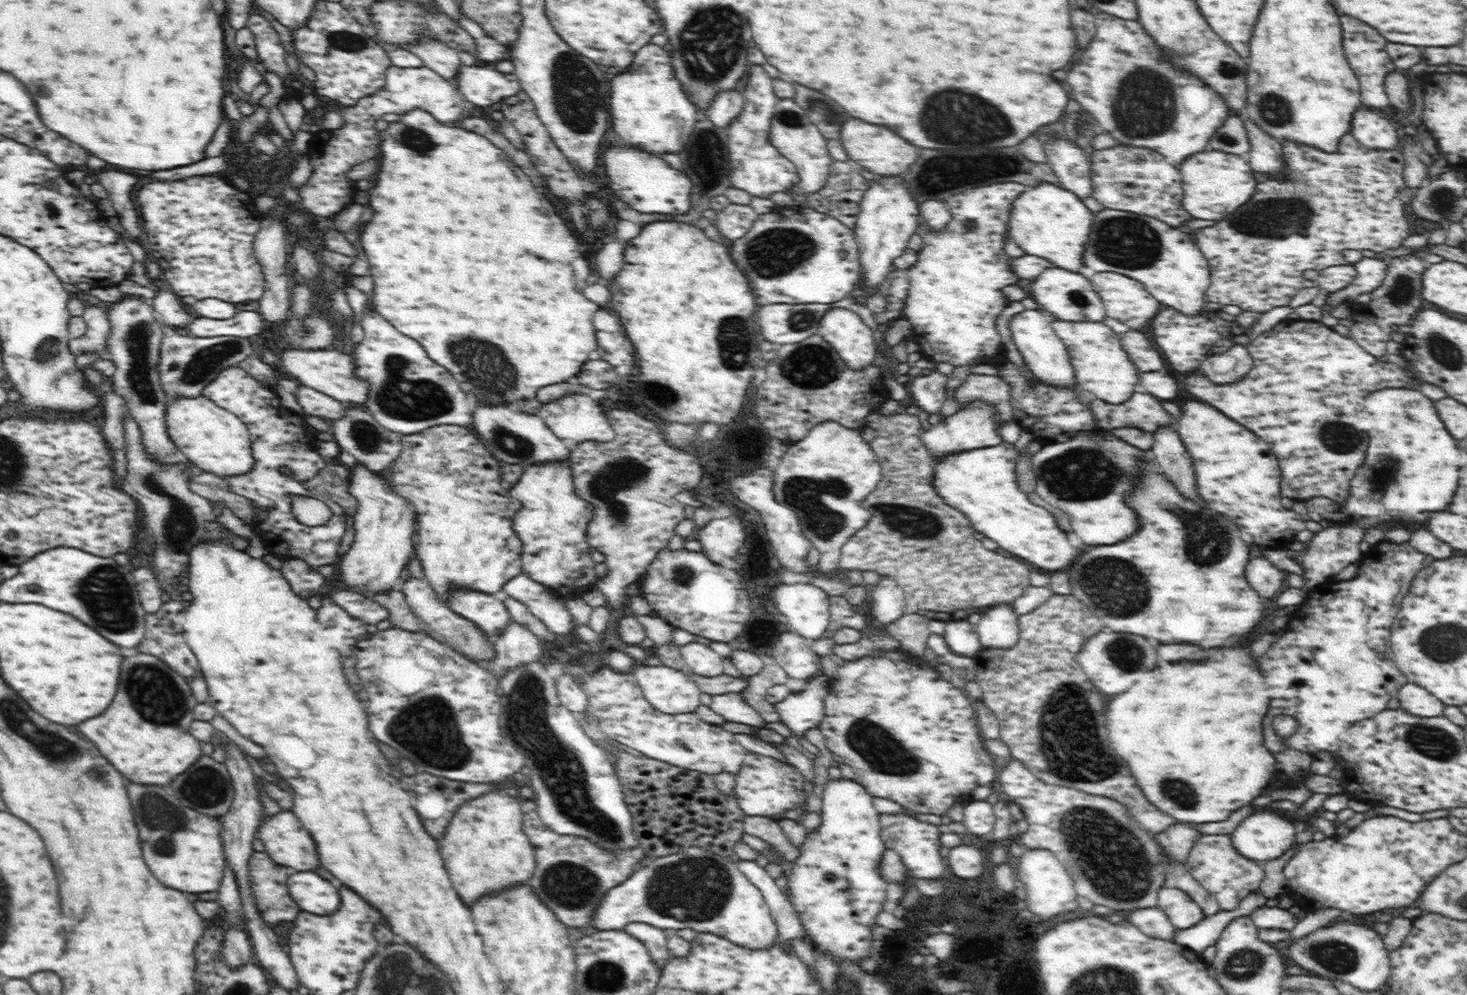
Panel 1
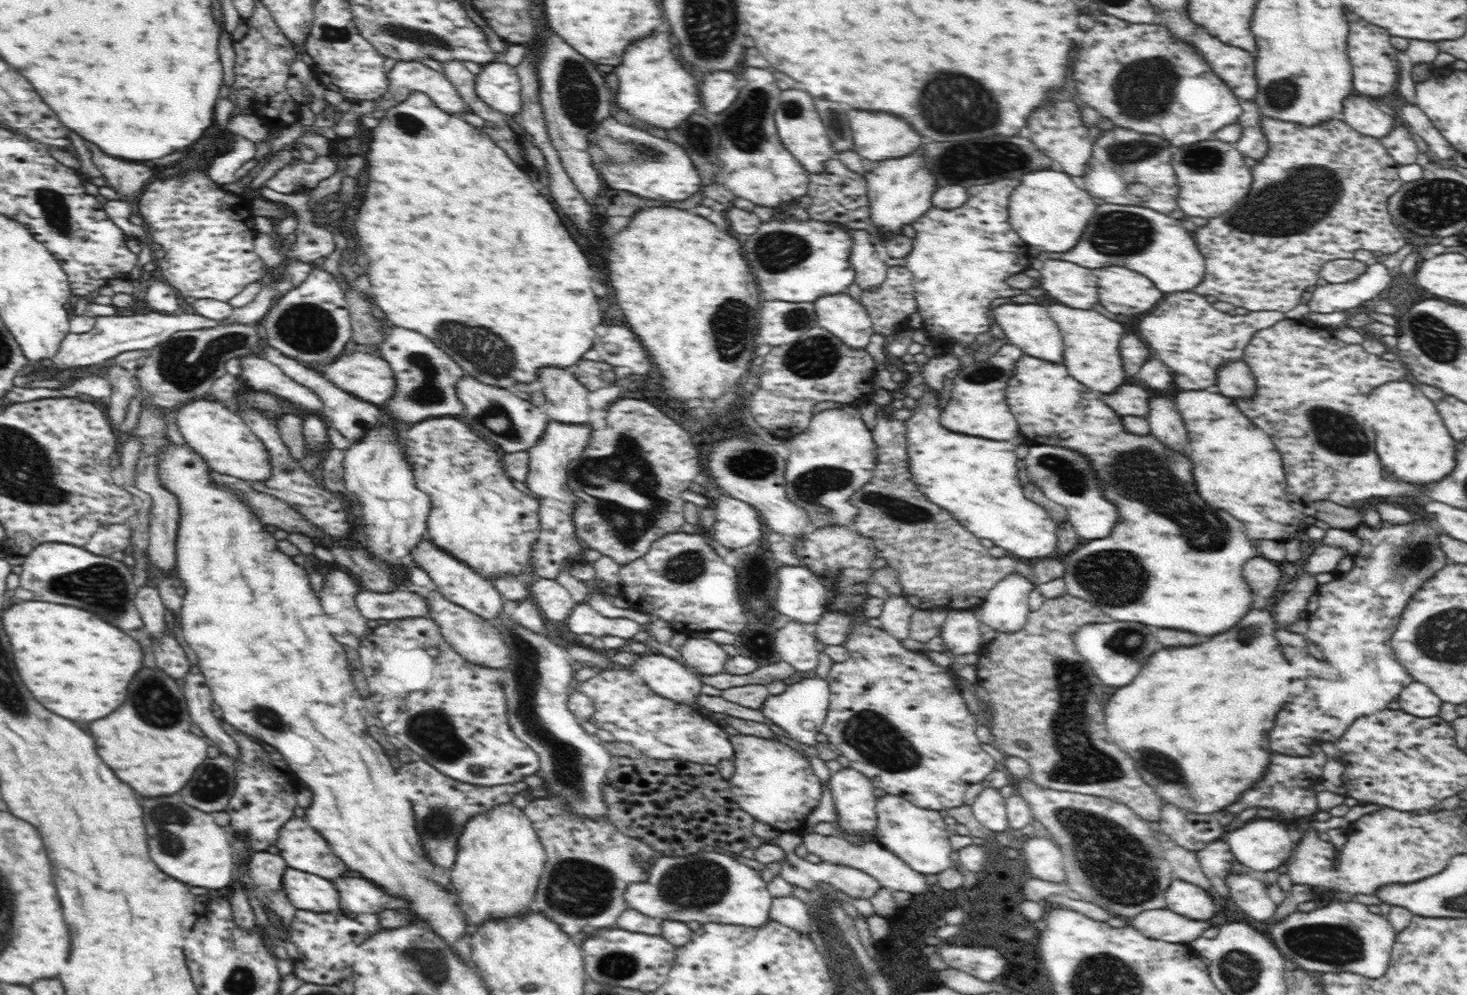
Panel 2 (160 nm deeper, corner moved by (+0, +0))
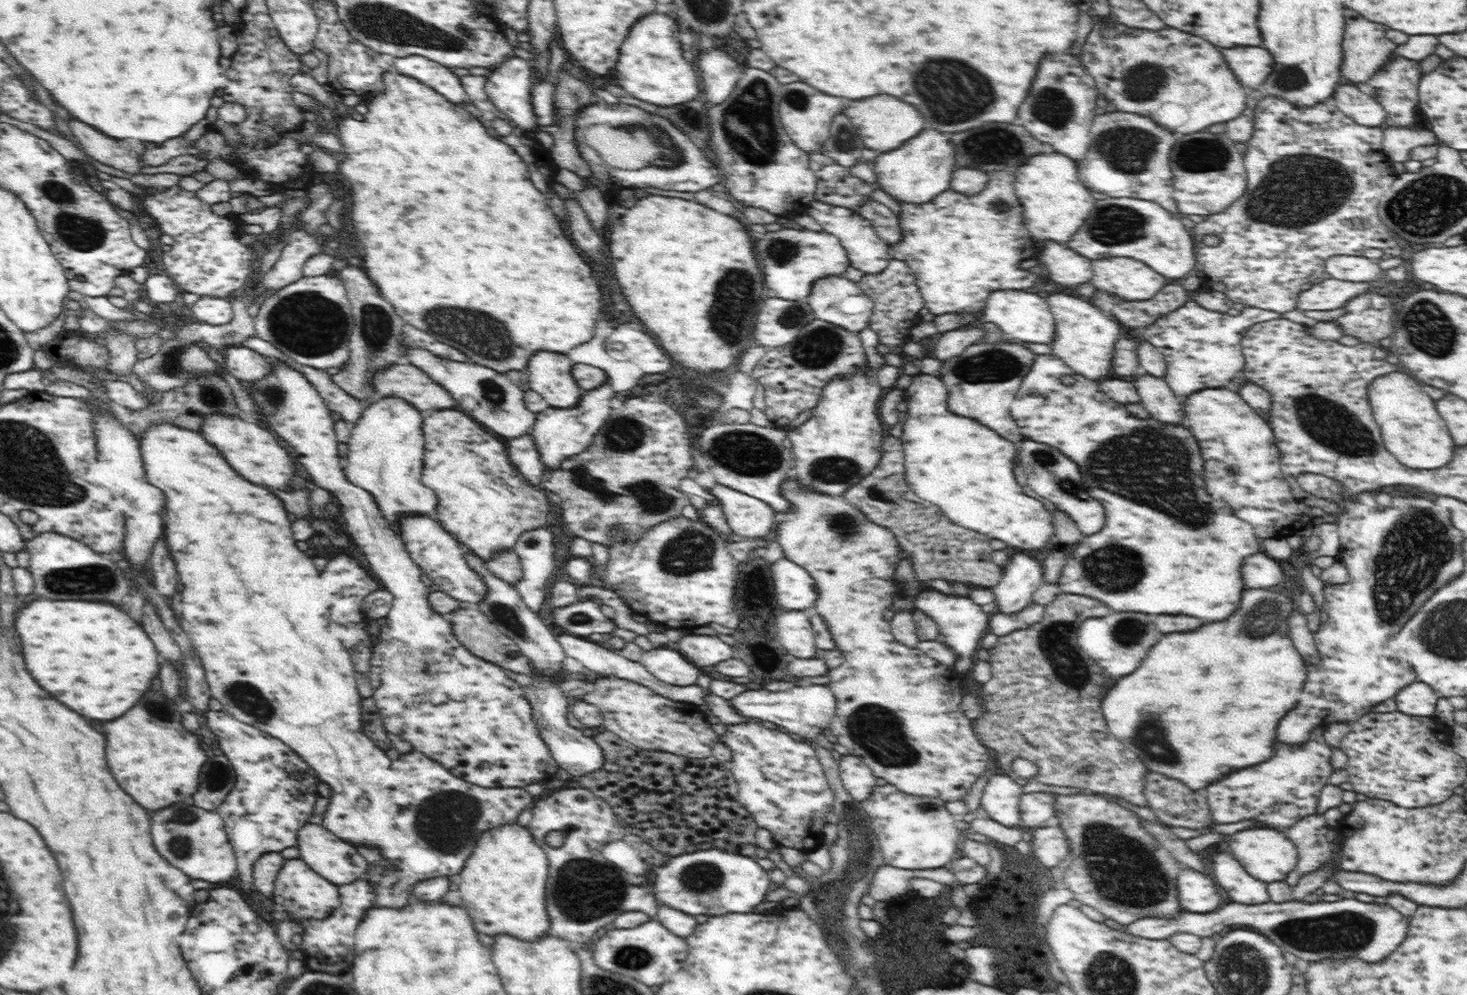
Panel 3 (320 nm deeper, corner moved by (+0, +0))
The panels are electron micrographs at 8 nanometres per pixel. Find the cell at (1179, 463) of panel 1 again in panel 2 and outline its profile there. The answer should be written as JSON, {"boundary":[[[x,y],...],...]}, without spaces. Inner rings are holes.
{"boundary":[[[1156,394],[1150,398],[1150,412],[1148,422],[1152,434],[1168,444],[1172,450],[1186,452],[1188,454],[1188,432],[1184,428],[1184,421],[1180,418],[1180,412],[1176,410],[1175,404],[1168,396]]]}

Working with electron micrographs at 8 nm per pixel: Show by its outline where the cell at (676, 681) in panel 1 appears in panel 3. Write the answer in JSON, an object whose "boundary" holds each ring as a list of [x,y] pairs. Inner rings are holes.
{"boundary":[[[671,645],[644,651],[639,660],[657,680],[673,686],[696,685],[702,675],[700,667],[690,663]]]}

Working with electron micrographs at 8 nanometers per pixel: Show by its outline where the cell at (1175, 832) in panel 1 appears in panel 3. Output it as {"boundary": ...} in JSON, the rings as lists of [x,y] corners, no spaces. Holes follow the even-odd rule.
{"boundary":[[[1148,771],[1145,774],[1144,794],[1149,807],[1164,824],[1198,830],[1208,827],[1213,822],[1204,789],[1192,791],[1190,787],[1174,778],[1168,778],[1158,771]]]}

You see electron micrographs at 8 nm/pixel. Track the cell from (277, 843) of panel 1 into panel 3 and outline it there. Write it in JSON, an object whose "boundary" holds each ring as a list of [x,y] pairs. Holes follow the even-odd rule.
{"boundary":[[[312,823],[304,824],[298,830],[298,844],[296,844],[300,852],[300,858],[320,876],[324,876],[326,880],[330,880],[332,884],[352,884],[354,880],[364,878],[368,862],[346,842],[342,842],[340,838],[336,838],[328,829],[324,830],[324,826]]]}

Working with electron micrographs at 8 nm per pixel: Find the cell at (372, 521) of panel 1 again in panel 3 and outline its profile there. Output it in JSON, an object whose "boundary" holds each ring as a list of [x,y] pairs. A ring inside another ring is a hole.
{"boundary":[[[398,396],[375,397],[368,401],[368,408],[355,422],[347,442],[349,451],[344,459],[344,473],[348,481],[372,493],[372,498],[376,499],[380,511],[384,513],[384,517],[390,521],[390,527],[398,535],[400,535],[399,520],[404,515],[433,515],[437,508],[436,493],[426,487],[421,480],[424,458],[424,431],[422,431],[424,416],[425,413],[421,413],[413,404]]]}

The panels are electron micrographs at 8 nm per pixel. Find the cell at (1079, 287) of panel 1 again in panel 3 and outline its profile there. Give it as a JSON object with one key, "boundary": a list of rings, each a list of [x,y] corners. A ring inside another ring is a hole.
{"boundary":[[[1044,241],[1039,253],[1044,271],[1054,284],[1074,290],[1078,284],[1091,281],[1094,276],[1092,261],[1064,243]]]}

